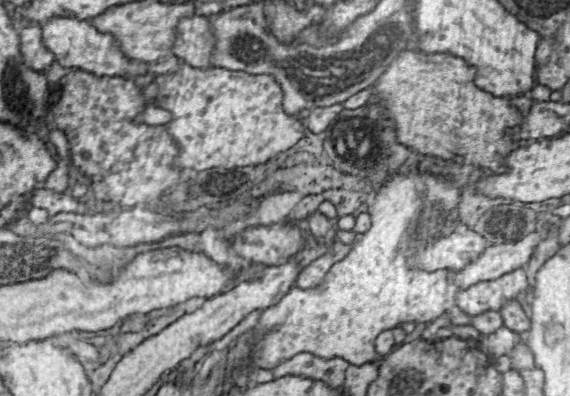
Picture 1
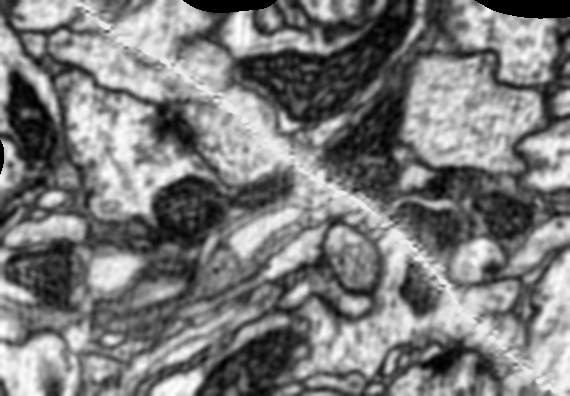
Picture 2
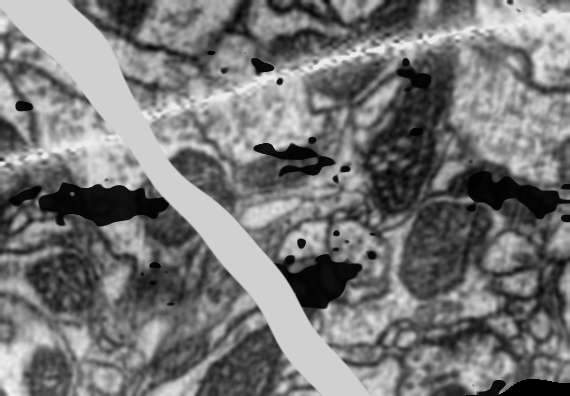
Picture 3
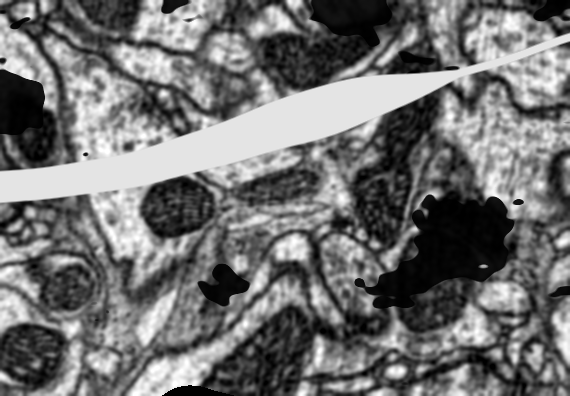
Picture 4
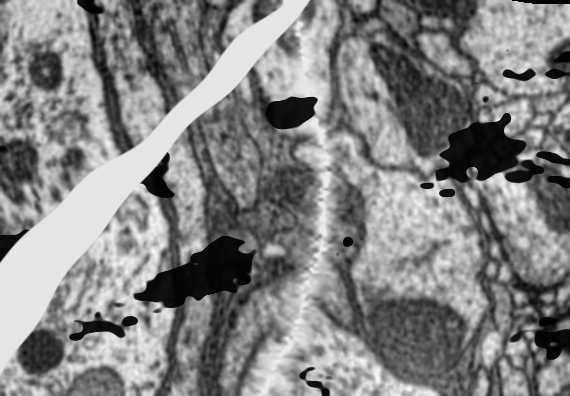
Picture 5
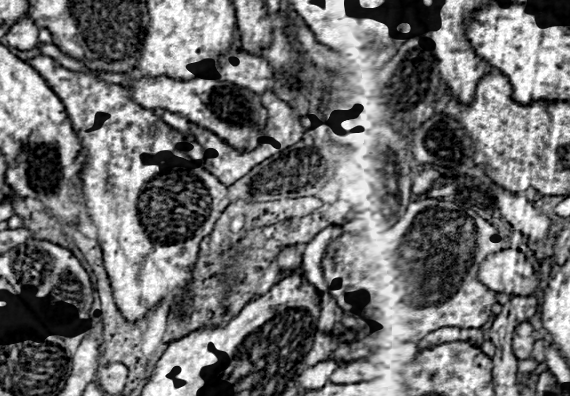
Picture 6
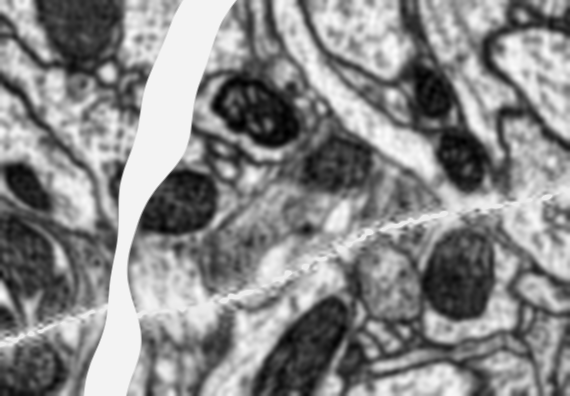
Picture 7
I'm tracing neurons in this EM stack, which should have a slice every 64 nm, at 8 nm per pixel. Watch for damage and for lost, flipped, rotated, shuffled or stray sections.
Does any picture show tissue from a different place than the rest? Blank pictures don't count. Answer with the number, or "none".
5

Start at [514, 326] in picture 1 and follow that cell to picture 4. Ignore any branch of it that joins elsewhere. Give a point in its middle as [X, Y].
[534, 355]

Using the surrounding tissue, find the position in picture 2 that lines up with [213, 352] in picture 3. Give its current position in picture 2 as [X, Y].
[221, 344]

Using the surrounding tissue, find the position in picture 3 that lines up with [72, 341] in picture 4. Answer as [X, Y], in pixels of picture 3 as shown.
[82, 361]

